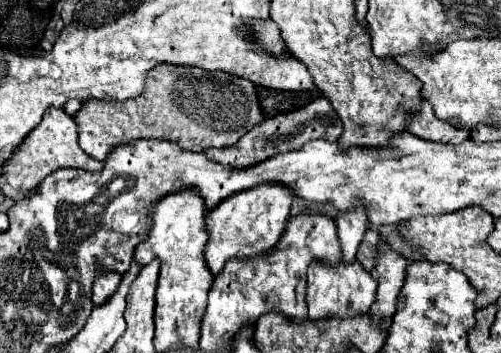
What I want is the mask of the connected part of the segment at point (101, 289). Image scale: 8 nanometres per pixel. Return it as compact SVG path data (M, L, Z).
M98 273L94 281L94 305L102 305L116 289L120 283L120 273Z

